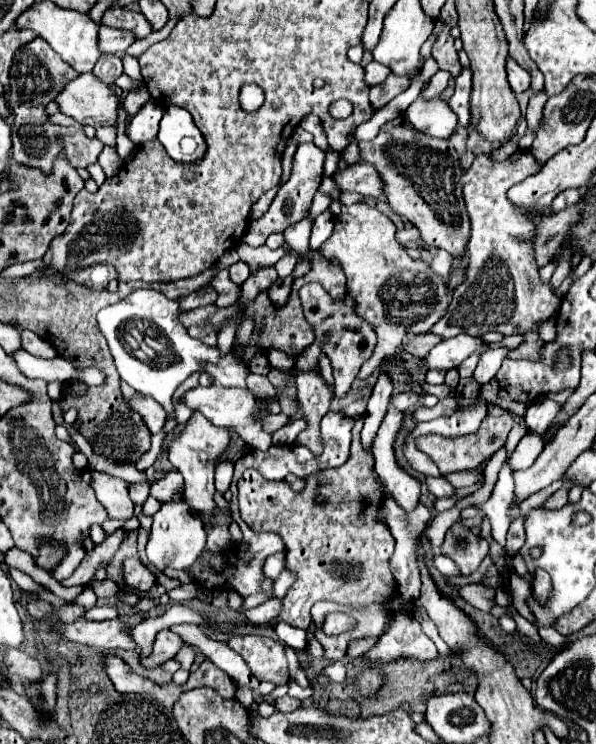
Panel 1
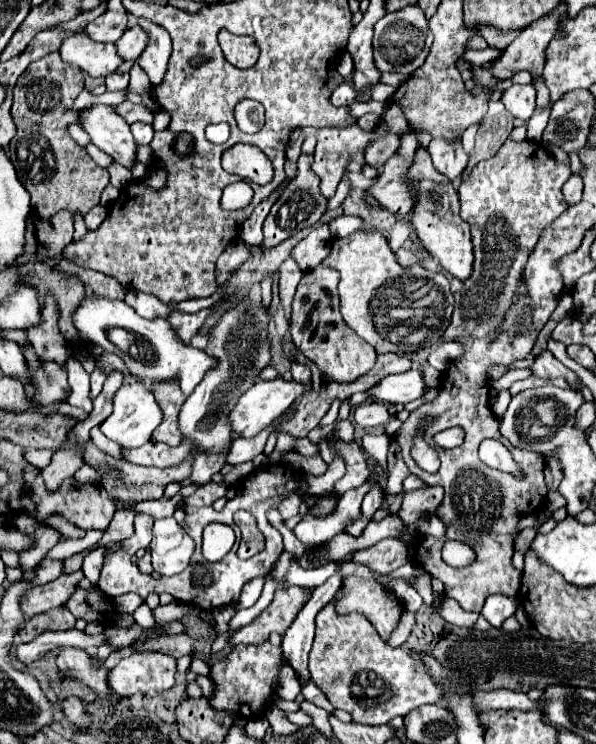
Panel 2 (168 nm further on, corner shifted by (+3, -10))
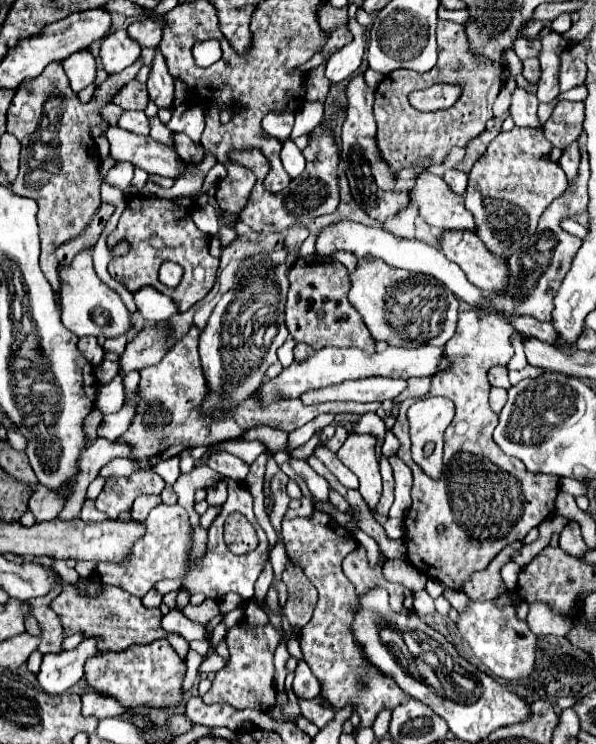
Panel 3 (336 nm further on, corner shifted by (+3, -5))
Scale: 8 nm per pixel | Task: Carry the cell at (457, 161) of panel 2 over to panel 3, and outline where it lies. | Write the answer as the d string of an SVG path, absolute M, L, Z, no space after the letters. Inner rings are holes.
M448 169L448 171L444 173L444 181L448 183L448 187L450 187L456 195L464 195L466 185L468 185L468 175L462 173L462 171L456 171L456 169Z

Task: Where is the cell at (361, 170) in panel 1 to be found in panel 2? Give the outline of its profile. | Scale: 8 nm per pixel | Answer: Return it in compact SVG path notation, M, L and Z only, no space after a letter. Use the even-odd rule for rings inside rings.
M408 132L402 138L400 154L394 156L390 162L386 162L384 170L378 174L378 178L372 182L372 186L366 190L382 208L390 212L408 214L412 210L412 188L408 186L406 172L408 164L412 160L412 154L418 148L416 134Z

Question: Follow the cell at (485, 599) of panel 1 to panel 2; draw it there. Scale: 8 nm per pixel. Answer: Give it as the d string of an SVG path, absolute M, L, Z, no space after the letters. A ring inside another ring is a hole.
M444 598L444 608L442 608L440 614L442 614L442 618L446 622L452 622L456 626L474 626L478 616L480 616L476 612L462 610L462 606L456 600L452 600L452 598Z

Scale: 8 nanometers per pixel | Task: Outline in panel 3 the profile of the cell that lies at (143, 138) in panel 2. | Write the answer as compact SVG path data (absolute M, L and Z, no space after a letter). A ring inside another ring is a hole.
M124 111L118 119L118 127L132 131L136 135L148 135L150 133L150 121L144 111Z

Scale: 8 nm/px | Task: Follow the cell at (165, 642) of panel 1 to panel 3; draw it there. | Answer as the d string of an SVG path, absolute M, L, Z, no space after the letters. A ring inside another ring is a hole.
M160 639L152 645L138 645L130 647L122 653L98 653L86 659L84 677L86 683L102 693L110 695L120 701L128 709L136 707L154 707L154 709L168 709L182 703L182 681L186 675L186 663L172 651L166 639Z

